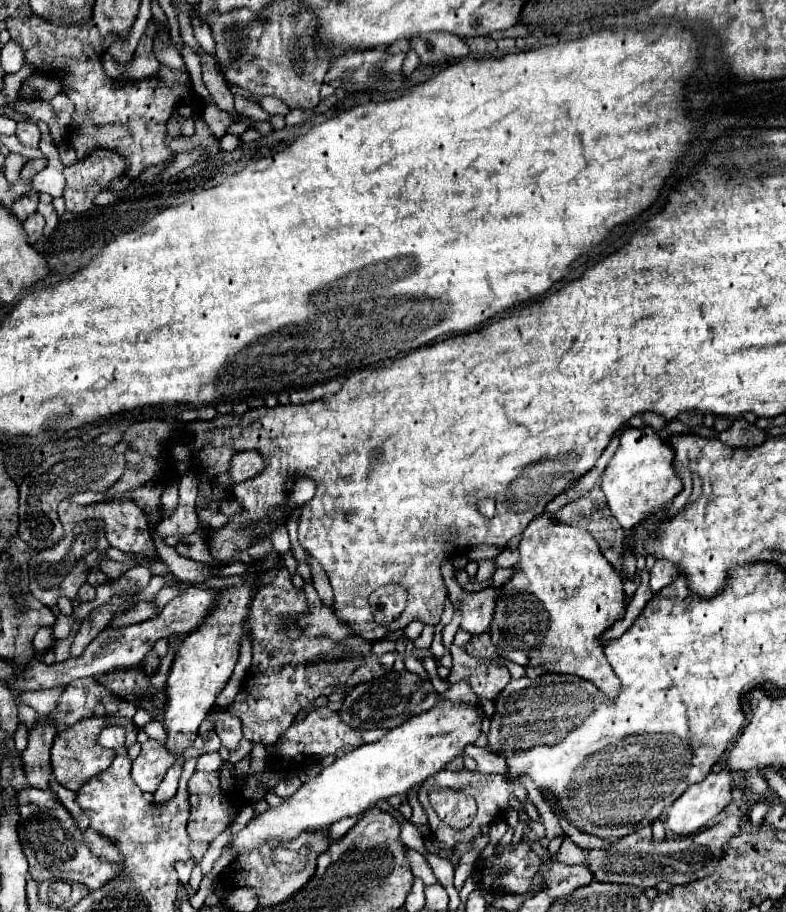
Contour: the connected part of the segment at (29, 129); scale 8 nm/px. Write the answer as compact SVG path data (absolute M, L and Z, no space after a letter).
M18 123L18 129L16 129L16 137L20 139L20 143L24 145L30 145L30 147L38 147L38 141L40 141L40 129L34 125L34 123Z

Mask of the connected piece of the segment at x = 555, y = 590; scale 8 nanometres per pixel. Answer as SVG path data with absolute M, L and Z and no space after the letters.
M546 515L538 517L524 529L518 549L518 571L502 587L496 615L490 625L490 637L498 649L498 655L524 667L544 667L546 673L568 673L592 681L610 701L616 701L616 697L620 695L620 679L608 665L602 635L626 613L622 577L600 553L598 543L588 531L576 525L554 523Z

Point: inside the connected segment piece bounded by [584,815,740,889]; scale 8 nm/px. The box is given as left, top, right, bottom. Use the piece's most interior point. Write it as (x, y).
(635, 859)

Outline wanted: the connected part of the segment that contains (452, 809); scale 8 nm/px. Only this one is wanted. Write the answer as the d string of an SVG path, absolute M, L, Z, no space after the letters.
M432 787L430 801L434 811L444 817L444 821L454 829L464 829L476 815L474 799L452 787Z

